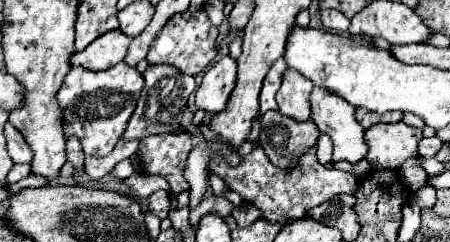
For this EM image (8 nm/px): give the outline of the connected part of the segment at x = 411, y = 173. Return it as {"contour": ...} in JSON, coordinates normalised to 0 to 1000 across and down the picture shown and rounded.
{"contour":[[[918,649],[896,682],[896,748],[909,764],[913,789],[936,781],[949,756],[949,715],[927,682],[927,665],[936,665],[940,649]]]}

